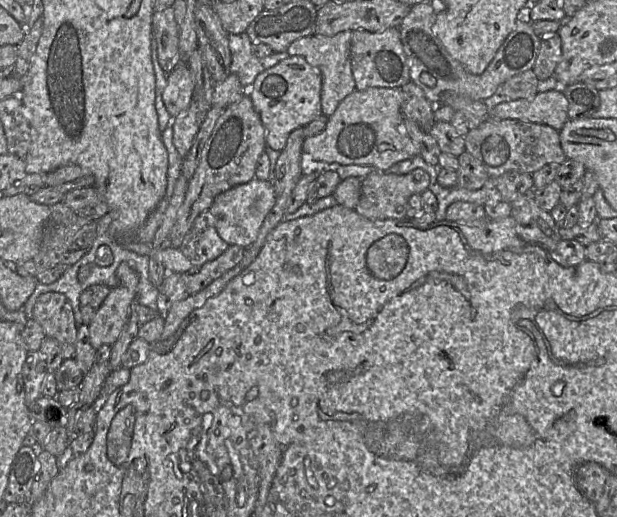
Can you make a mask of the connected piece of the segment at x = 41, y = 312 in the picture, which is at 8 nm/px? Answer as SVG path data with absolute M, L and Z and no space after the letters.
M60 292L44 293L38 297L32 313L45 335L59 342L63 359L75 358L78 326L68 298Z

